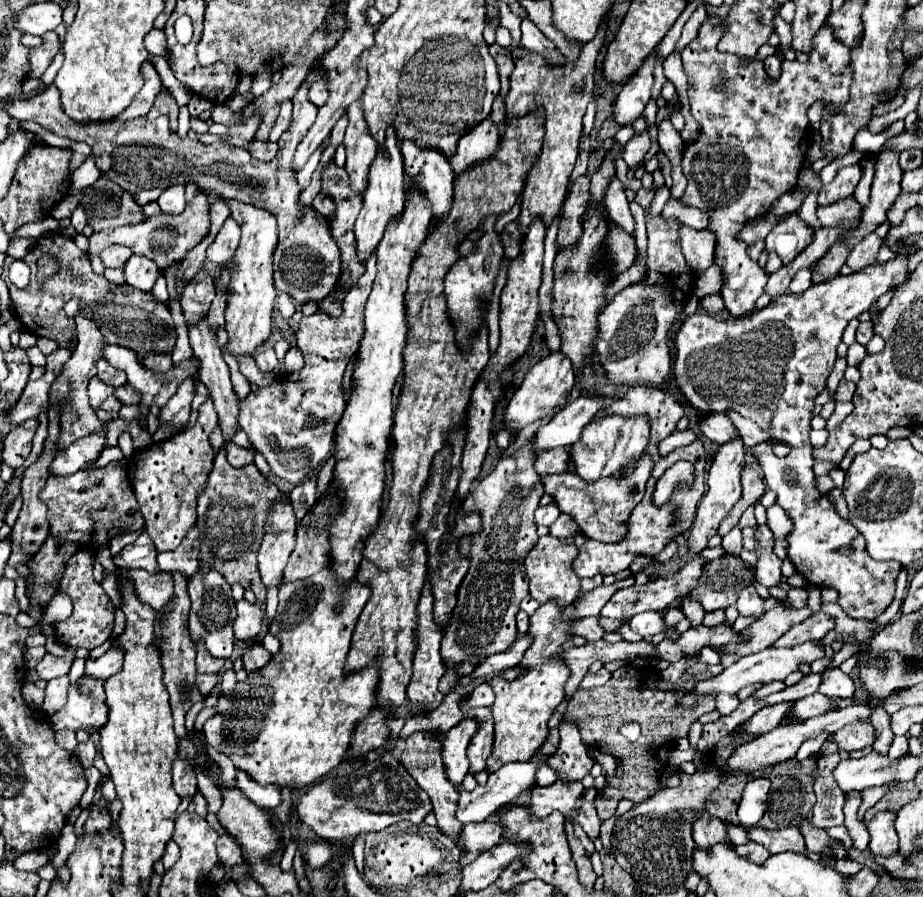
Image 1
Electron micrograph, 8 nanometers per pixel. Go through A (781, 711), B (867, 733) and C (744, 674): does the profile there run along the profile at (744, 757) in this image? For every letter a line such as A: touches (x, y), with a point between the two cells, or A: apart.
A: touches (769, 731)
B: touches (849, 723)
C: apart

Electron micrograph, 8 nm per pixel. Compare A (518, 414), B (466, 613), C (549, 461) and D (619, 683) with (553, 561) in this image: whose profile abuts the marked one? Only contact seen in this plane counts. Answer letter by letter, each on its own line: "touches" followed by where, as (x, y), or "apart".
A: apart
B: touches (524, 566)
C: apart
D: apart

